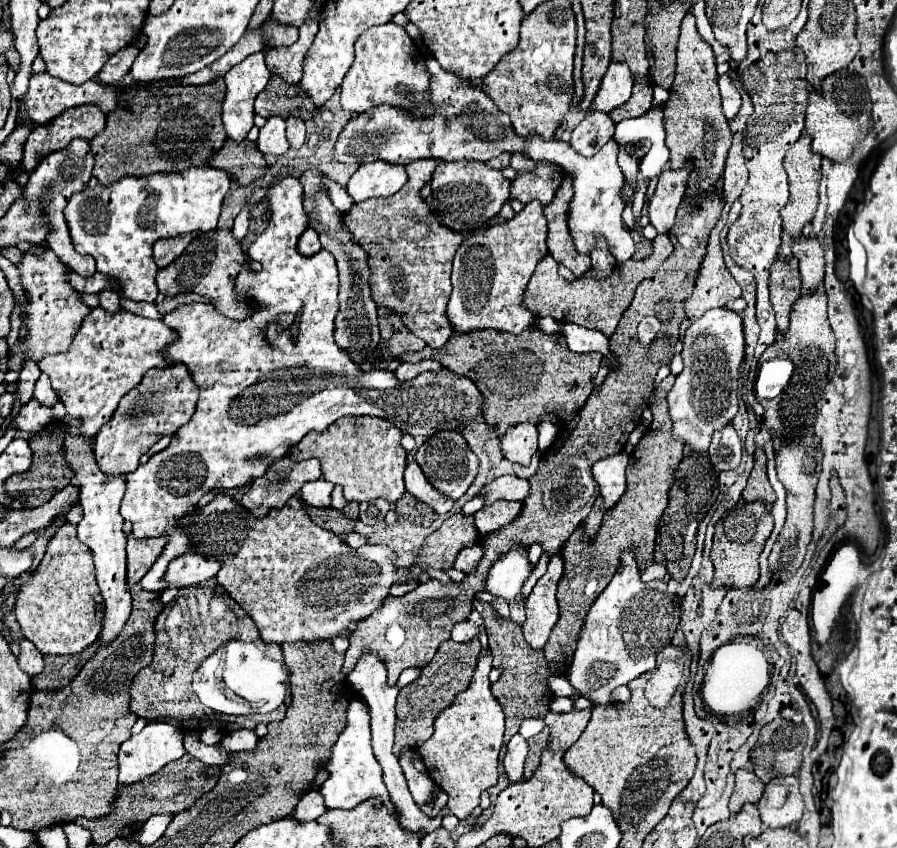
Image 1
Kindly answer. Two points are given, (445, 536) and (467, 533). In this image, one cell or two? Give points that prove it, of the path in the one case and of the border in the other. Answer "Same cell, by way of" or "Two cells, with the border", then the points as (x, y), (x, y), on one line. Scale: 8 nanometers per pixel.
Same cell, by way of (447, 538)

